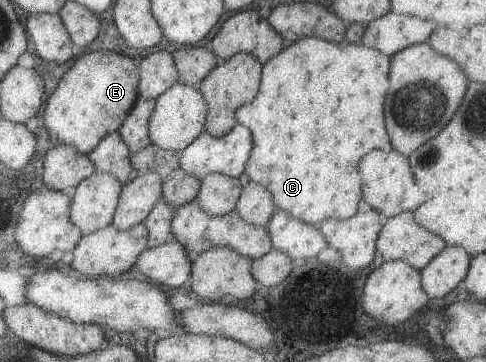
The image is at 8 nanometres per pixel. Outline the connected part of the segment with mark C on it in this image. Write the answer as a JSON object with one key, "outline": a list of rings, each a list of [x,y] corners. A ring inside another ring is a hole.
{"outline":[[[310,36],[293,42],[293,44],[290,44],[278,54],[275,54],[270,60],[263,63],[264,82],[259,82],[260,94],[256,93],[256,98],[253,98],[252,102],[243,104],[235,110],[236,122],[242,124],[242,126],[247,126],[248,130],[251,130],[252,138],[256,138],[251,148],[251,156],[248,157],[247,166],[244,169],[244,173],[250,180],[249,182],[255,182],[260,184],[260,186],[267,187],[271,191],[278,211],[288,211],[288,214],[306,224],[318,226],[327,218],[336,220],[350,218],[353,214],[356,214],[358,202],[362,198],[362,183],[357,169],[357,163],[360,158],[368,151],[374,150],[374,148],[384,152],[392,150],[392,145],[388,142],[388,134],[386,134],[384,116],[382,116],[383,100],[389,85],[389,56],[384,56],[384,54],[380,54],[379,50],[374,50],[373,47],[365,47],[362,44],[350,44],[345,41],[336,44],[335,42],[328,42],[327,40]],[[314,114],[316,114],[316,122],[318,122],[318,134],[316,136],[314,136]]]}

